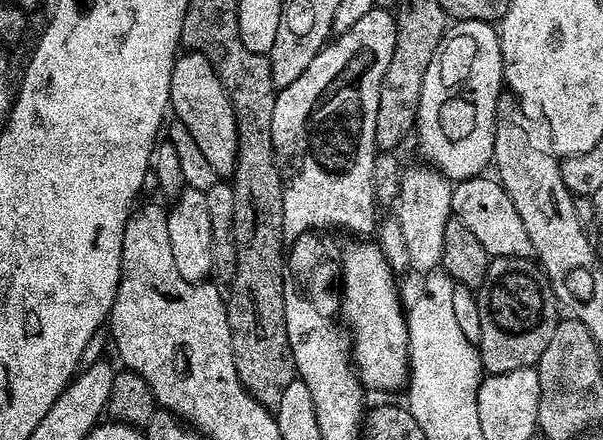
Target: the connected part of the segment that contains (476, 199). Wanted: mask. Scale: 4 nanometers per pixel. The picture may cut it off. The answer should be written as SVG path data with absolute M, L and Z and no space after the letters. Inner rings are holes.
M478 177L475 179L460 180L453 189L453 213L456 218L463 221L463 225L467 225L467 229L471 229L471 233L475 233L475 237L479 240L479 245L483 245L483 249L487 249L487 253L491 257L519 257L520 259L533 259L533 246L531 245L531 237L527 237L527 229L523 226L523 220L519 217L518 210L515 209L515 201L511 201L511 197L507 195L503 189L503 185L496 178Z

